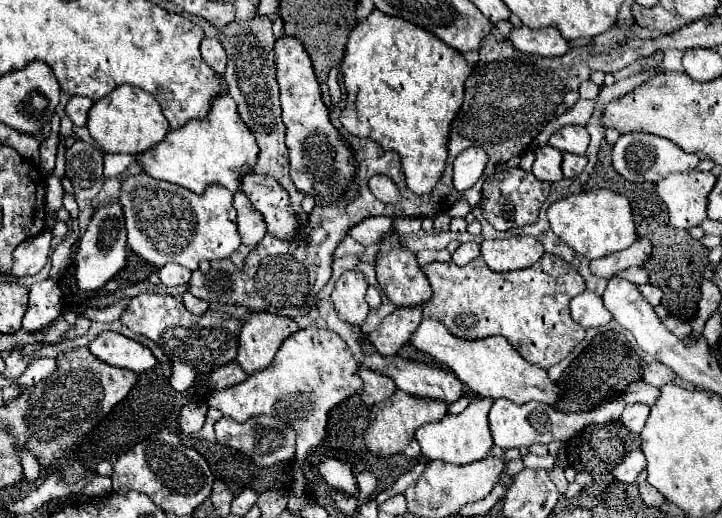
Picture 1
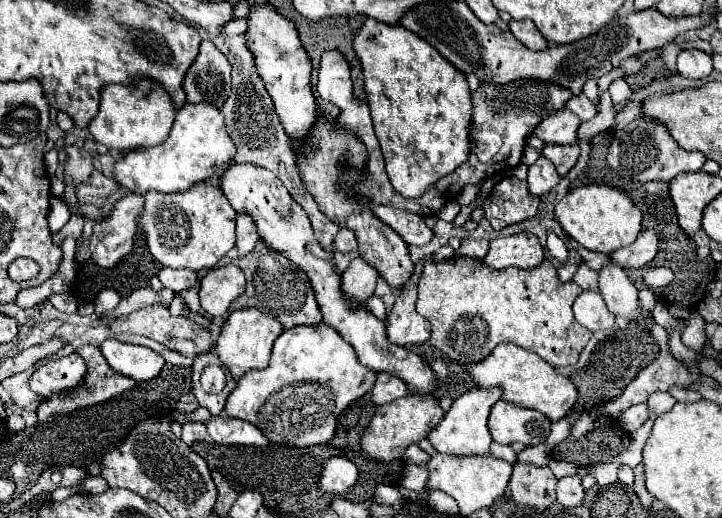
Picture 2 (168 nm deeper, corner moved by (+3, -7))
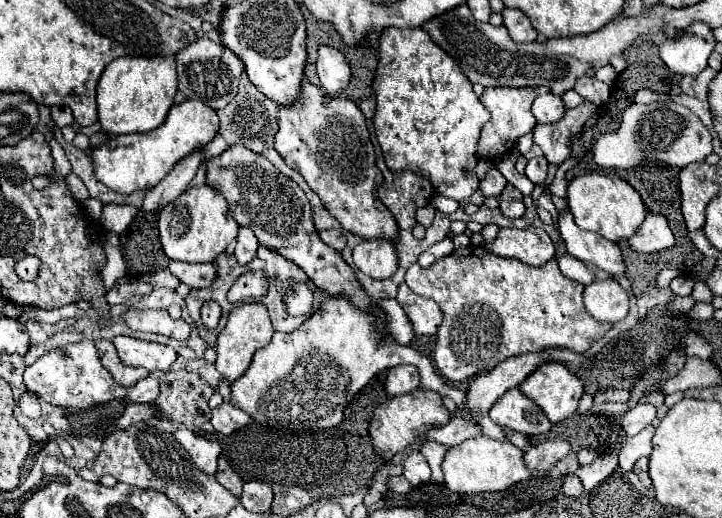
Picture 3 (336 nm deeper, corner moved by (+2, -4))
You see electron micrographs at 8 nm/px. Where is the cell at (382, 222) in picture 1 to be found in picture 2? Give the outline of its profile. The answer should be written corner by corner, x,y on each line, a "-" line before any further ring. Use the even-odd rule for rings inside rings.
339,229
339,233
333,237
333,249
341,251
341,253
355,251
357,249
355,233
351,233
351,229

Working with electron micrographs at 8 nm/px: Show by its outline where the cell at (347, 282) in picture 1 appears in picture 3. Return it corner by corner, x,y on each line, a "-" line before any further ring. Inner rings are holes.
364,240
352,250
354,266
370,278
388,278
396,272
398,254
386,240

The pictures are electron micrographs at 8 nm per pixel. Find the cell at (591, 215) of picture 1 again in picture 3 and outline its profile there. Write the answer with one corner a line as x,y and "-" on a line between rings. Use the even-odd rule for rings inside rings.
598,172
576,176
568,184
566,200
568,200
570,212
574,214
574,222
578,228
596,232
612,242
628,240
630,236
634,236
646,218
646,210
644,210
640,194
618,176
606,176

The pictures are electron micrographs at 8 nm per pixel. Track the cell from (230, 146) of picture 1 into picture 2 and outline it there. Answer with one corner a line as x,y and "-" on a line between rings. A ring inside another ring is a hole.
187,103
177,109
177,117
169,137
161,145
149,149
133,149
117,159
113,167
113,177
121,187
133,193
177,193
209,179
217,171
227,169
227,165
233,163
233,153
235,147
225,131
223,113
213,105

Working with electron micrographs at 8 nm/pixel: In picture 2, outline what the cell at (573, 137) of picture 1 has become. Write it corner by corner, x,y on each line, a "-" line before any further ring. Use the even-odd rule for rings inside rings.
567,107
559,109
557,113
545,117
537,127
535,135
543,139
545,143
557,143
557,145
567,145
567,143
577,143
577,129
579,129
581,119
575,117

